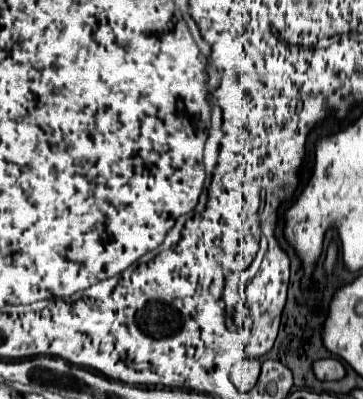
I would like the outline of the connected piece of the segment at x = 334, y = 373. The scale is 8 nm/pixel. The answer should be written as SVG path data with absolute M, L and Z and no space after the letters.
M325 358L325 360L315 360L313 362L313 372L317 380L341 380L345 376L345 368L339 360L335 358Z

